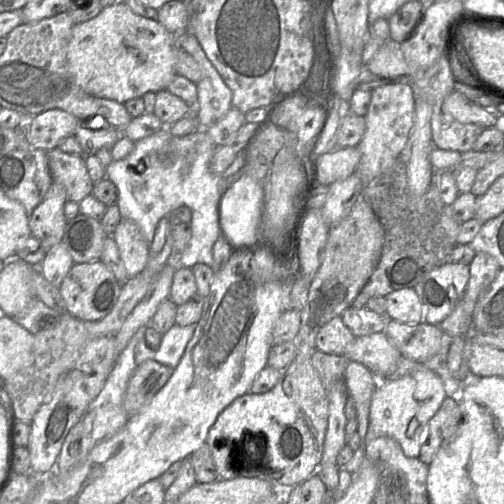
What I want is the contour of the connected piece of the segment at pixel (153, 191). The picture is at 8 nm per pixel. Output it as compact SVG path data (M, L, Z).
M166 126L153 135L135 142L134 149L128 156L121 160L113 160L105 168L106 177L118 190L116 204L121 217L136 222L148 244L153 241L157 223L161 218L170 216L180 206L187 206L191 210L192 235L182 255L177 257L177 266L192 268L197 263L210 267L213 265L213 245L221 237L218 200L223 193L221 175L214 174L210 169L210 161L217 146L219 145L214 143L203 128L186 136L174 136Z

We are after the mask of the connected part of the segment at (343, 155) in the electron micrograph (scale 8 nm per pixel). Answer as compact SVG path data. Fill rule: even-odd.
M355 147L335 148L316 157L316 168L320 185L330 186L353 174L360 160L360 152Z

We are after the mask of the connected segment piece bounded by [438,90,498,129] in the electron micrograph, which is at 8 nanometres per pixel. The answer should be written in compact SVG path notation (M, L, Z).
M453 90L438 106L438 111L461 123L472 123L482 128L494 127L497 114L471 102L463 94Z

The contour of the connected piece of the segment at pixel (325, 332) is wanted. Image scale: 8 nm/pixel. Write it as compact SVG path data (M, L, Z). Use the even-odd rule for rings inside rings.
M341 316L334 317L324 324L315 339L319 351L331 355L343 355L346 347L352 343L355 336L344 324Z

